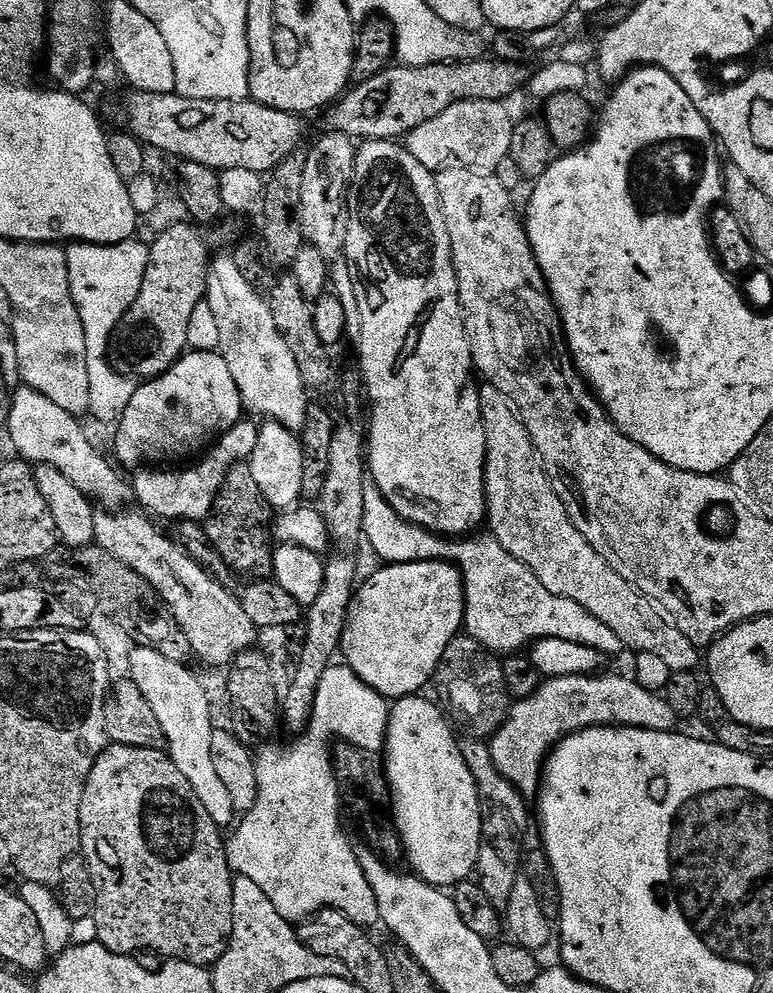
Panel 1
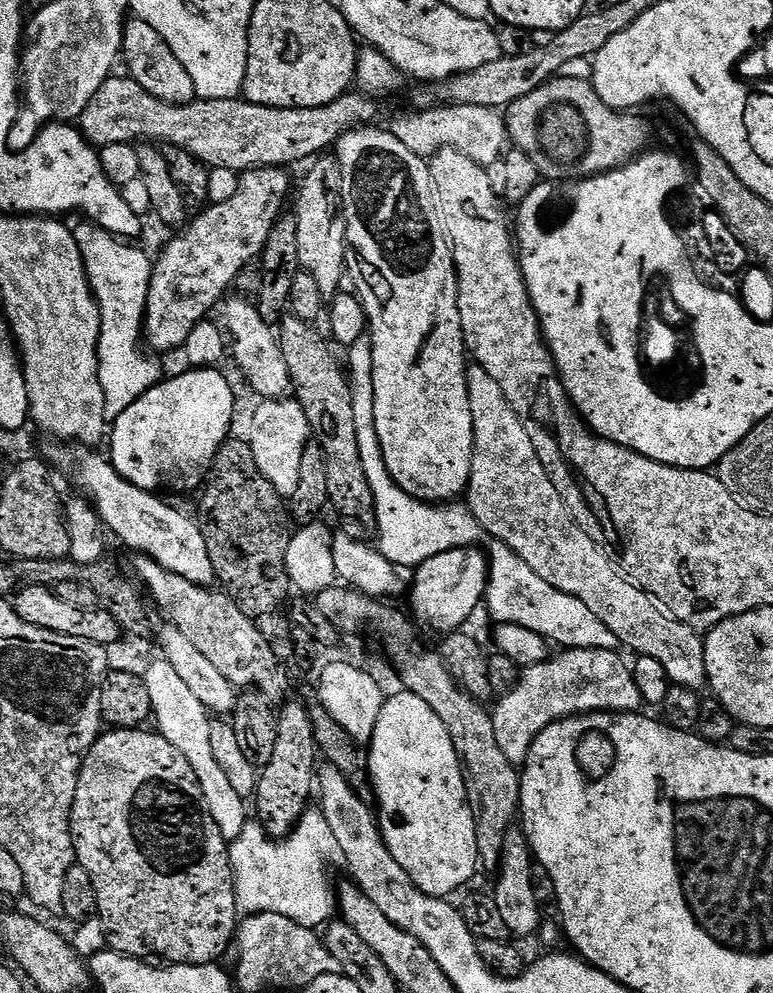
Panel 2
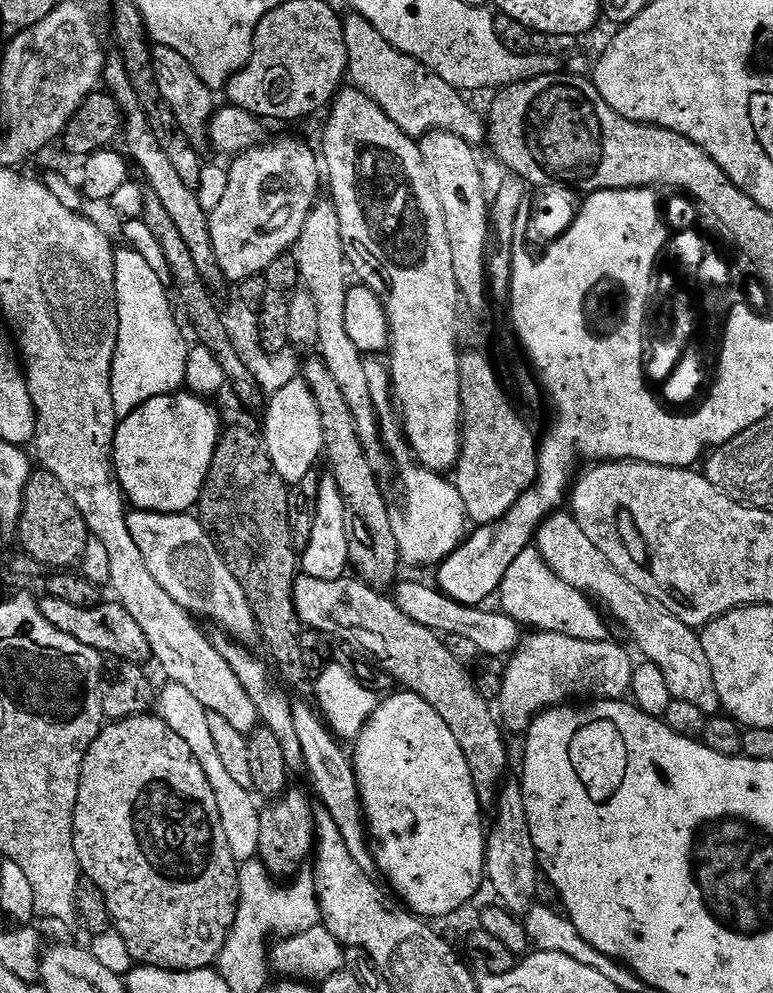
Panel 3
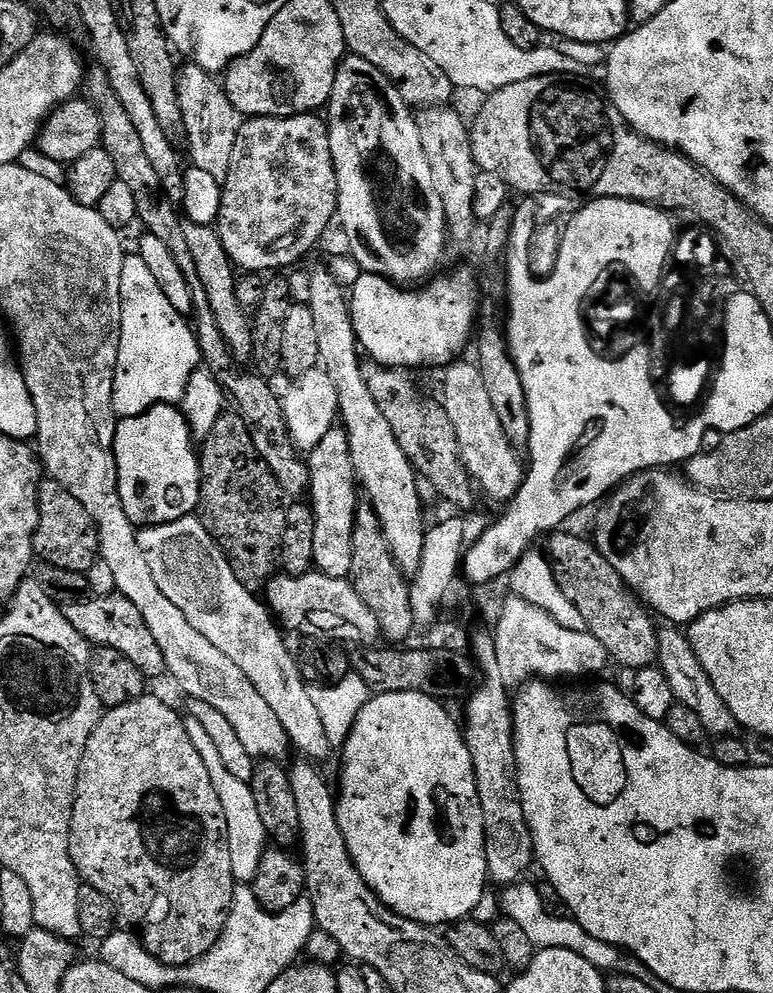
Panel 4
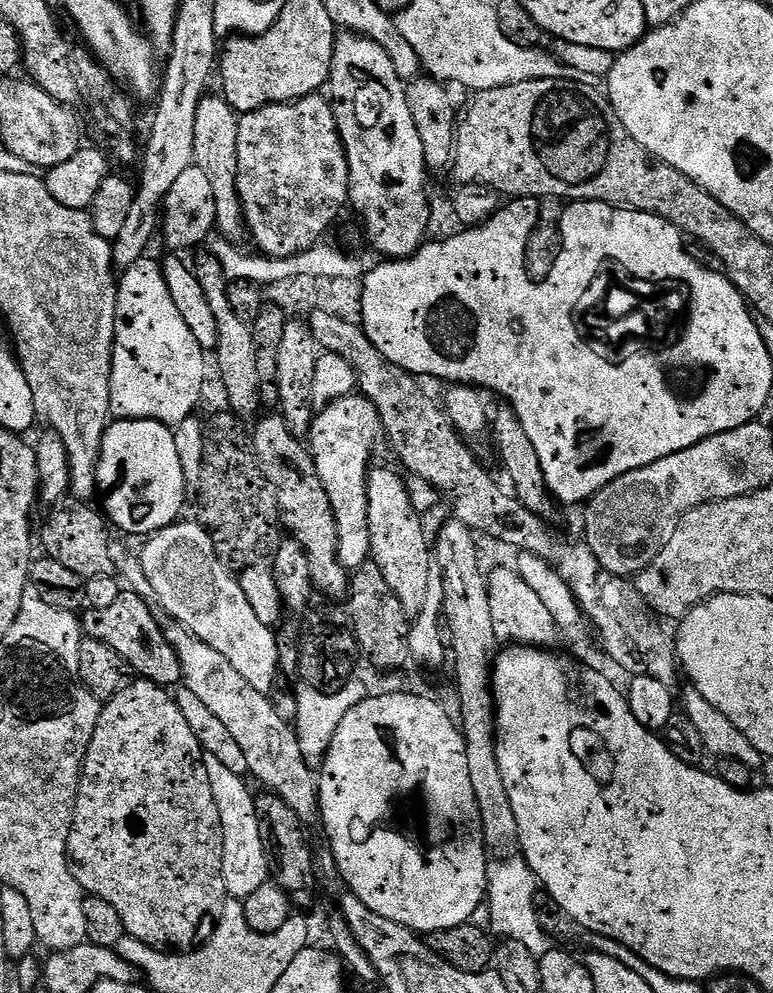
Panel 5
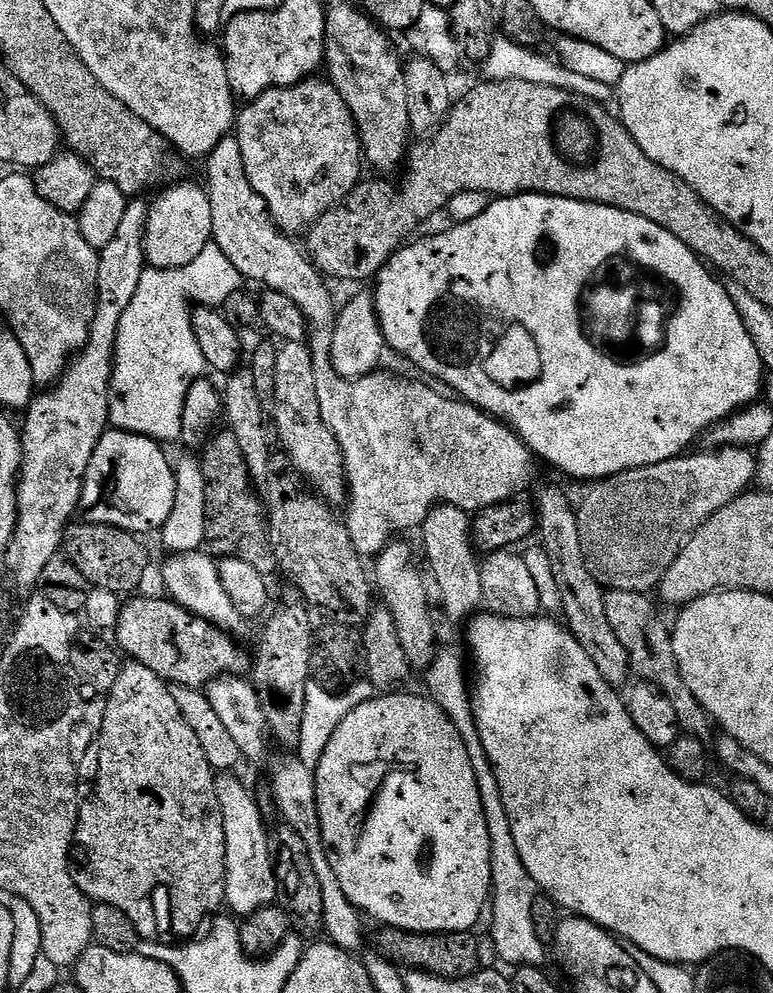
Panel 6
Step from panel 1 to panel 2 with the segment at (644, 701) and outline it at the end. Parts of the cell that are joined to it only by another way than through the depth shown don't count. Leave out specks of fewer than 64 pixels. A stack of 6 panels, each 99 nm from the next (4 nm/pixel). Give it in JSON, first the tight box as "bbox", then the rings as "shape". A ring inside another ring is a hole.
{"bbox":[491,648,644,766],"shape":[[[565,648],[550,655],[546,661],[525,667],[521,671],[518,686],[514,686],[510,694],[499,697],[495,701],[496,708],[491,709],[494,734],[502,754],[506,754],[506,762],[517,766],[524,765],[530,746],[534,746],[534,740],[546,730],[546,726],[559,720],[583,716],[585,712],[640,712],[644,699],[642,694],[638,694],[638,682],[634,682],[629,661],[624,661],[620,655],[619,651],[611,652],[601,648]]]}

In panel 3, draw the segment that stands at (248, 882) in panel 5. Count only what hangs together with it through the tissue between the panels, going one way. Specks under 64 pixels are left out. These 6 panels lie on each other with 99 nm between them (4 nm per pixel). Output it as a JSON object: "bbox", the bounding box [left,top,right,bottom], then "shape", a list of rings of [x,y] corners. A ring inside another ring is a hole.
{"bbox":[158,683,260,862],"shape":[[[165,683],[165,688],[158,692],[158,714],[178,734],[178,738],[186,741],[186,746],[202,762],[202,770],[206,770],[206,778],[210,778],[210,786],[214,790],[214,798],[218,798],[218,814],[222,818],[222,830],[226,830],[226,842],[230,842],[230,854],[234,854],[237,862],[257,859],[258,850],[258,822],[260,808],[256,804],[257,797],[249,789],[238,786],[234,777],[227,772],[220,761],[218,749],[214,747],[214,737],[210,734],[210,725],[207,724],[208,709],[186,690],[181,684]]]}

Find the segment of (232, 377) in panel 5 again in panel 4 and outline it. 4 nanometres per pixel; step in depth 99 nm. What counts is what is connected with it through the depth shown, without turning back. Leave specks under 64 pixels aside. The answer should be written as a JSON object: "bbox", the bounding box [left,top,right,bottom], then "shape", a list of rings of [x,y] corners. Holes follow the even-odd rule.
{"bbox":[184,222,254,366],"shape":[[[188,222],[185,223],[184,229],[186,242],[190,246],[190,255],[194,257],[194,266],[198,266],[202,290],[206,290],[206,298],[210,298],[210,310],[214,310],[214,318],[218,321],[218,330],[222,330],[222,338],[226,338],[226,346],[230,346],[236,363],[241,366],[247,365],[252,358],[254,338],[249,313],[242,306],[238,306],[238,269],[226,254],[226,246],[222,246],[222,238],[216,233],[213,225]]]}

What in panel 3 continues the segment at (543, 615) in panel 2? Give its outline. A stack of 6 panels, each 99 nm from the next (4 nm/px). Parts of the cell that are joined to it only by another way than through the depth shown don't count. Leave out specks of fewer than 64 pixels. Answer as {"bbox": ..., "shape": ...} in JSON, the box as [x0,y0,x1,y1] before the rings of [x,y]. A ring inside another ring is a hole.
{"bbox":[499,546,609,642],"shape":[[[529,546],[514,558],[510,570],[506,570],[506,578],[500,583],[499,600],[499,607],[506,615],[521,626],[529,624],[529,629],[566,634],[566,638],[582,638],[586,642],[609,639],[609,621],[600,617],[601,609],[585,593],[570,586],[570,582],[562,582],[535,546]]]}

